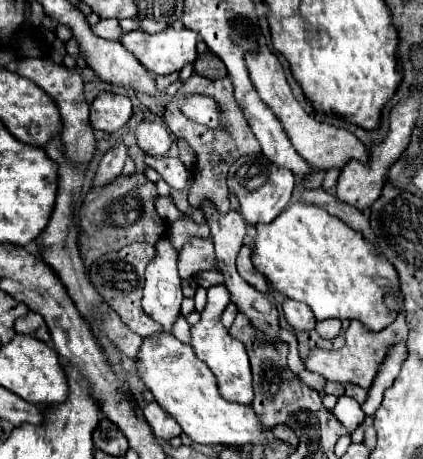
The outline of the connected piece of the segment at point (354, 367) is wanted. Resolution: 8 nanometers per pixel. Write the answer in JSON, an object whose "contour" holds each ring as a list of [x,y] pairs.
{"contour":[[[404,311],[399,312],[399,317],[395,319],[395,323],[391,323],[389,327],[385,327],[379,333],[369,333],[369,331],[361,329],[361,325],[357,321],[351,321],[349,329],[345,331],[345,347],[341,347],[337,351],[315,349],[315,351],[311,351],[309,359],[305,361],[305,367],[309,371],[323,375],[327,381],[353,383],[353,385],[359,385],[363,389],[371,389],[371,383],[379,371],[379,365],[385,361],[389,349],[395,343],[401,343],[405,339],[407,339],[407,323]]]}

